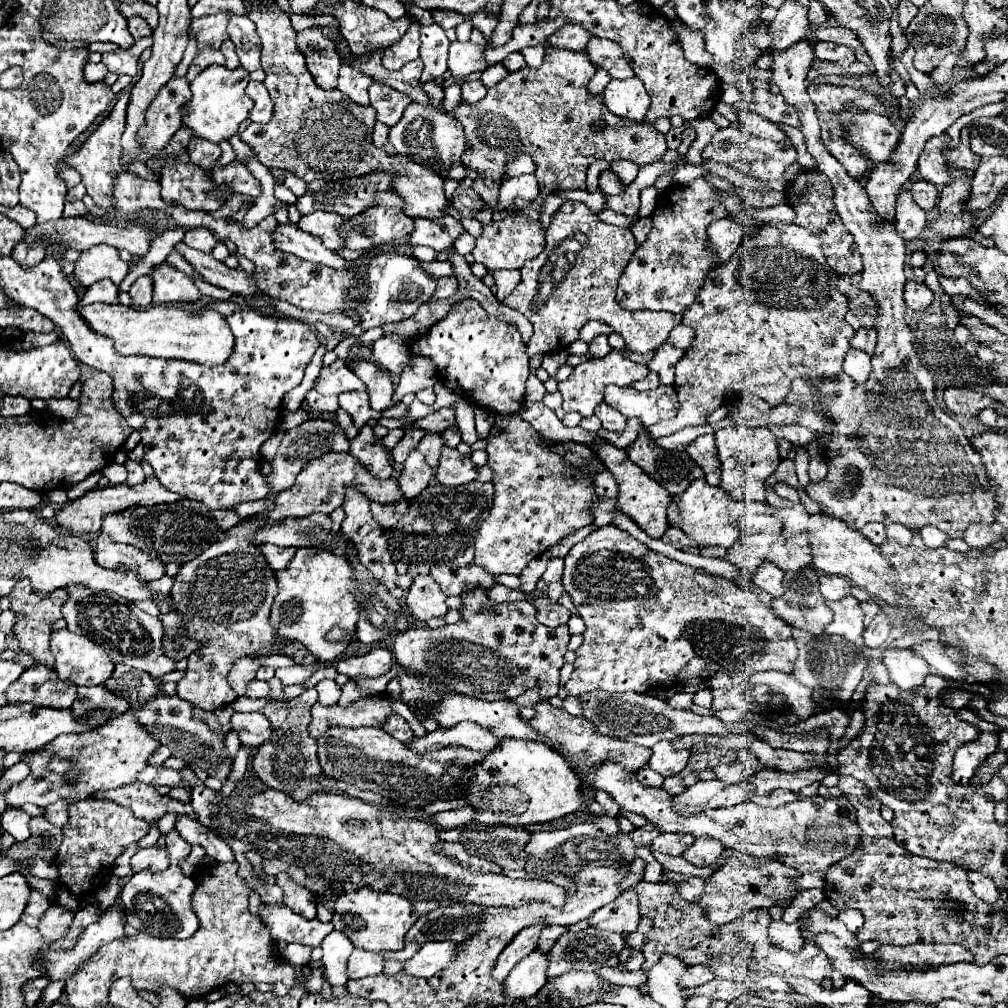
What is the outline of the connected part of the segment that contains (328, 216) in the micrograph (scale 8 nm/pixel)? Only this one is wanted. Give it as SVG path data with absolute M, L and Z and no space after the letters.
M316 211L298 221L298 227L302 231L308 231L312 235L318 235L322 243L330 249L342 249L346 239L340 233L340 227L346 223L346 217L340 217L336 213L326 213L326 211Z

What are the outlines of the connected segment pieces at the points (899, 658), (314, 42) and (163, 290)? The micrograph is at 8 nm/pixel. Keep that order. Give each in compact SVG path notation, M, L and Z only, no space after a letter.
M888 649L882 661L890 673L890 679L900 689L920 687L926 675L930 675L930 665L910 649Z
M314 25L296 33L296 45L306 57L308 71L314 75L314 79L322 87L334 89L340 69L340 55L334 49L334 41L326 37L318 25Z
M168 261L154 265L148 273L154 287L154 303L172 303L172 301L198 301L200 291L194 281L172 267Z

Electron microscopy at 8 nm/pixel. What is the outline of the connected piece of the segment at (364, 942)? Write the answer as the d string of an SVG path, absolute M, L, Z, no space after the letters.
M370 887L356 889L352 893L340 895L334 903L334 917L342 917L342 933L352 941L354 947L366 951L398 951L404 947L404 935L414 925L412 905L400 895L376 893Z

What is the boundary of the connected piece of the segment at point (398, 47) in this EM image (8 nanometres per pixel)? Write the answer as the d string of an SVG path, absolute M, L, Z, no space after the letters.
M408 13L408 16L414 21L406 31L406 35L398 43L384 49L382 65L386 69L402 69L406 63L418 59L420 55L420 25L411 13Z

